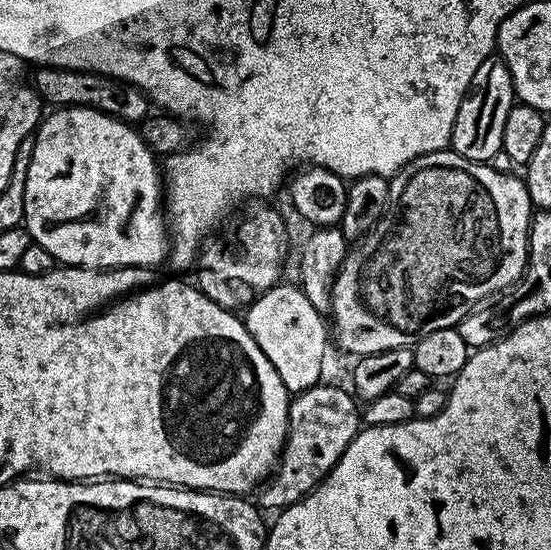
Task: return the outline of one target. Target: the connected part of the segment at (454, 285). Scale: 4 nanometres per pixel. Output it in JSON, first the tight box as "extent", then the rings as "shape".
{"extent":[330,149,533,357],"shape":[[[450,149],[434,151],[428,155],[422,155],[406,163],[399,171],[389,179],[389,203],[395,207],[395,228],[358,263],[354,257],[348,258],[343,266],[335,272],[331,284],[331,310],[330,322],[333,324],[333,335],[339,338],[339,343],[352,357],[360,357],[369,354],[379,354],[385,350],[393,350],[398,347],[414,348],[421,337],[433,333],[437,329],[458,328],[462,319],[485,299],[492,298],[506,292],[515,286],[523,277],[523,271],[527,268],[527,238],[531,232],[531,216],[533,208],[531,198],[527,192],[527,184],[522,178],[515,175],[506,175],[498,171],[491,163],[474,163],[465,157],[461,157]]]}

